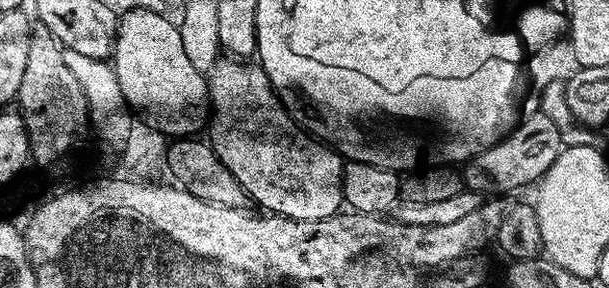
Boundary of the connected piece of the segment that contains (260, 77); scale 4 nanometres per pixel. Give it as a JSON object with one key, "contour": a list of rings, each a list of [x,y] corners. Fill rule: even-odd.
{"contour":[[[234,58],[216,60],[207,76],[207,95],[209,112],[212,112],[210,143],[221,162],[225,162],[229,174],[241,182],[248,197],[263,207],[260,209],[277,216],[288,216],[290,220],[320,220],[336,215],[344,207],[344,157],[334,147],[308,134],[296,121],[296,125],[291,121],[292,113],[279,99],[278,92],[258,63]]]}

